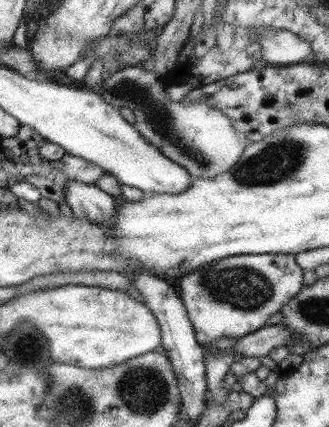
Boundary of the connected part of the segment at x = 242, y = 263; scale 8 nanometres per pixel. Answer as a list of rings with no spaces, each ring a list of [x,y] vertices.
[[[230,256],[222,260],[208,262],[202,268],[190,270],[178,278],[180,288],[180,300],[186,308],[186,314],[190,318],[190,324],[196,334],[196,344],[200,348],[208,348],[216,340],[228,340],[228,338],[244,338],[246,334],[258,332],[266,326],[266,320],[280,312],[294,296],[302,292],[302,268],[296,264],[296,256]]]

